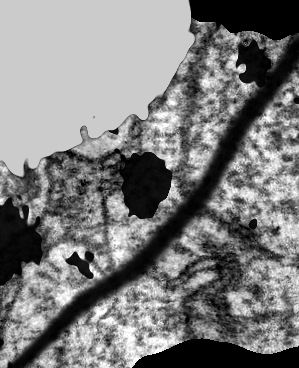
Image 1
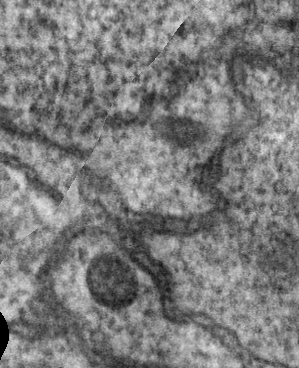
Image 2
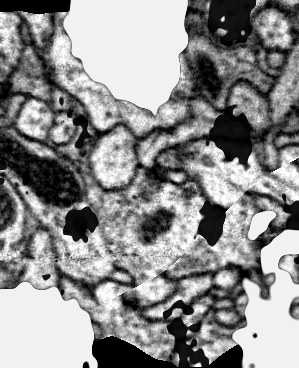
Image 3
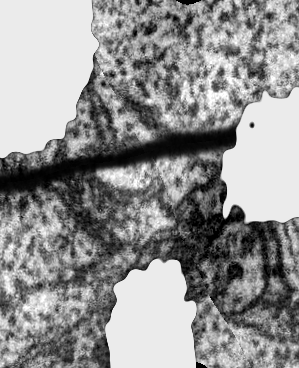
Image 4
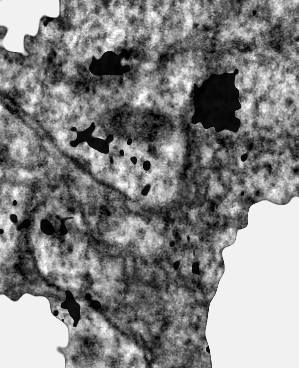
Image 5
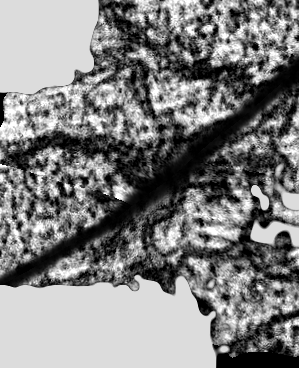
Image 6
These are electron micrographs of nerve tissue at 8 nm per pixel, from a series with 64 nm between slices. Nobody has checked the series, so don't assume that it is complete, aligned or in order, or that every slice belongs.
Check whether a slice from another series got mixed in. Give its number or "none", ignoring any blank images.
3

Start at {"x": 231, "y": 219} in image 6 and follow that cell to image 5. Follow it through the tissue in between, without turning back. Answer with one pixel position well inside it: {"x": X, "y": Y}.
{"x": 61, "y": 242}

